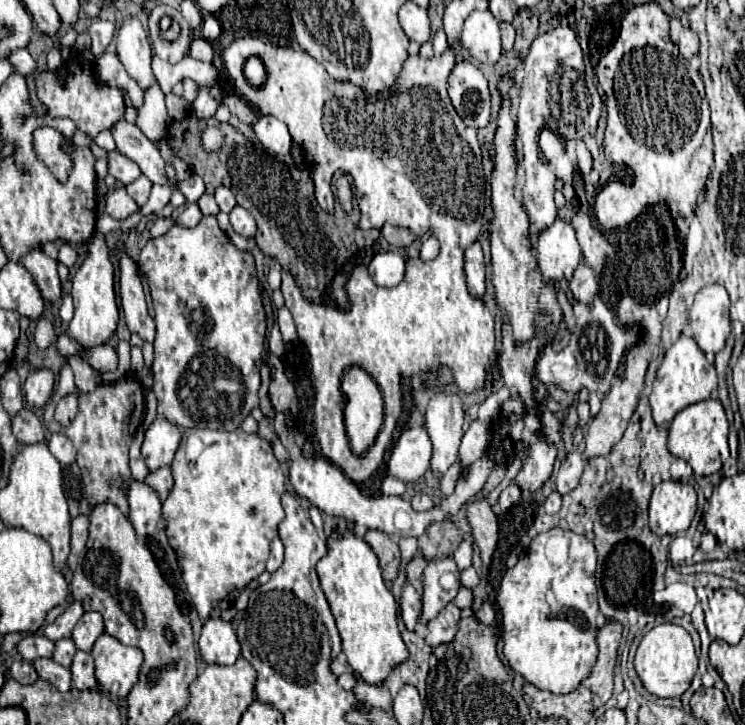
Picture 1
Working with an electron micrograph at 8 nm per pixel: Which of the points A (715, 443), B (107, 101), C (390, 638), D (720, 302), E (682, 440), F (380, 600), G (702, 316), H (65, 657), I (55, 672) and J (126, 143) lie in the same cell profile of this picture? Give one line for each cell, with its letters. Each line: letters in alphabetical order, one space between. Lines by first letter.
A E
B
C F
D G
H
I
J

